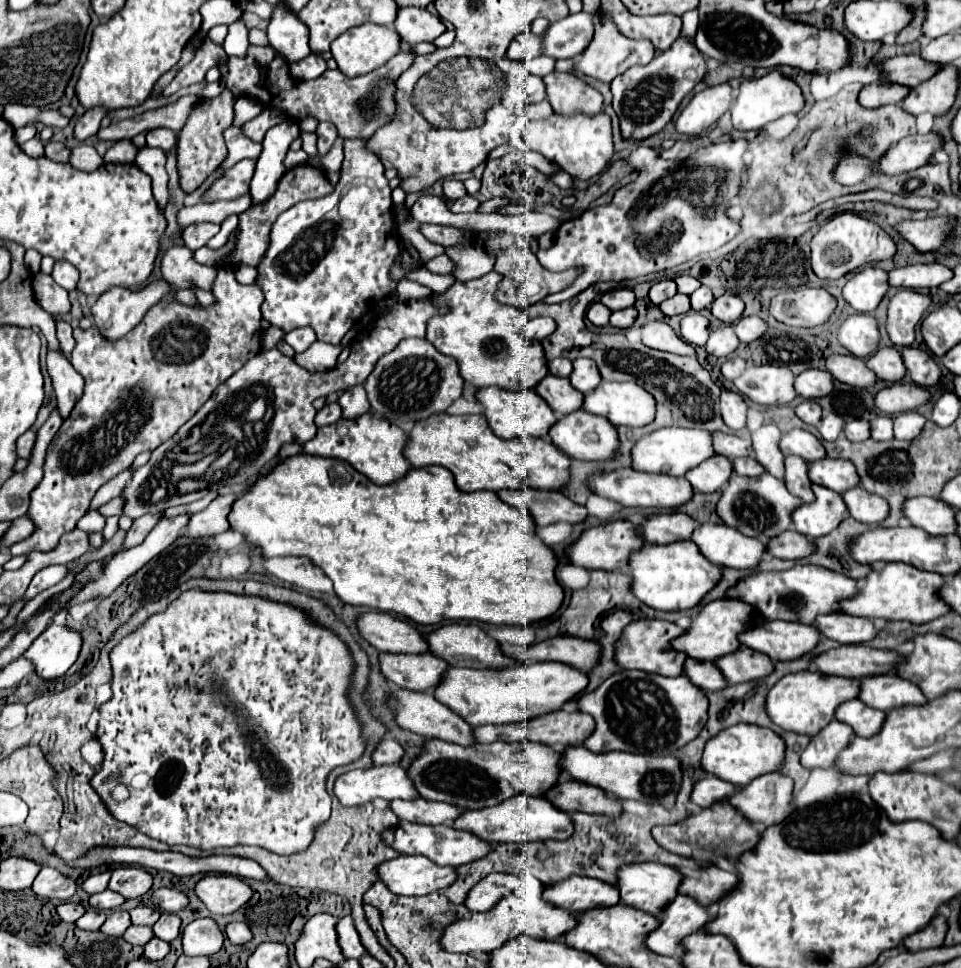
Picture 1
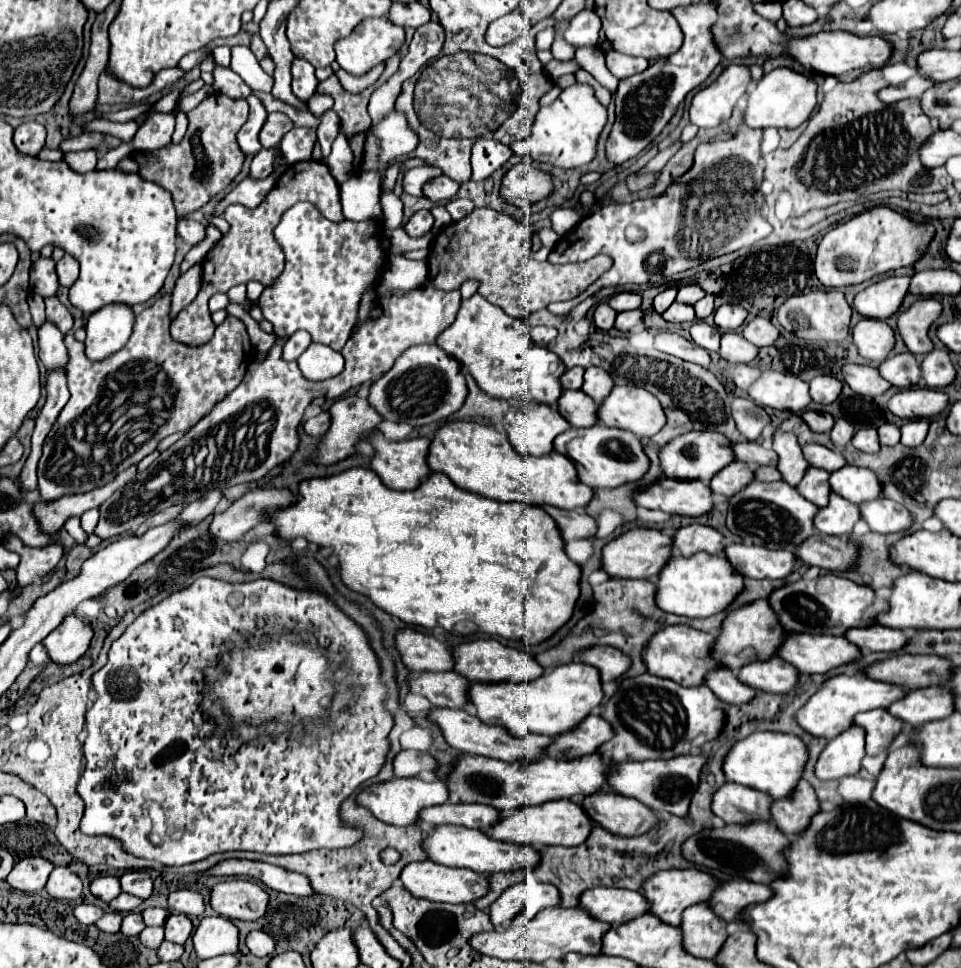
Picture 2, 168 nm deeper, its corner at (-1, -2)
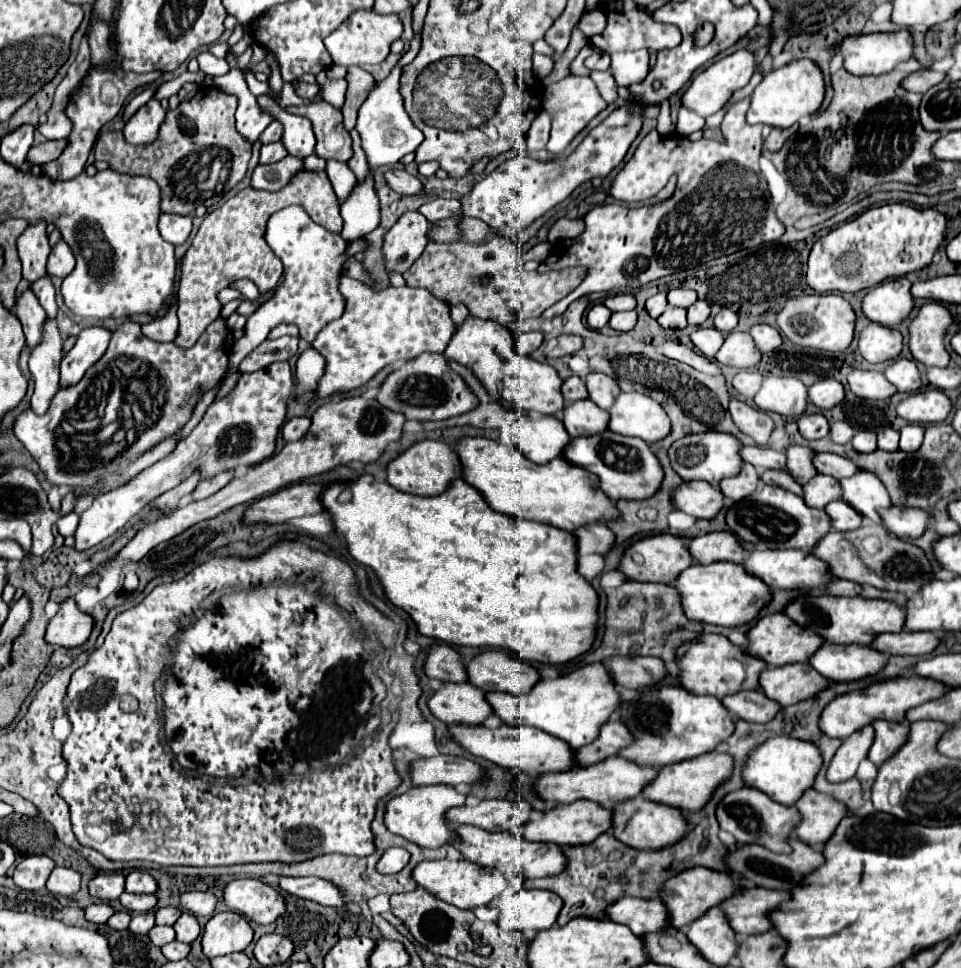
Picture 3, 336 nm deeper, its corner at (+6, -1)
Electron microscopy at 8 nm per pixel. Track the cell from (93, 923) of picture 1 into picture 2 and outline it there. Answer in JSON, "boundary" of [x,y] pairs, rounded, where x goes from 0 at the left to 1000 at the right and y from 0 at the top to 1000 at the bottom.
{"boundary":[[[110,942],[98,957],[106,963],[123,963],[125,961],[125,950],[127,950],[125,942]]]}

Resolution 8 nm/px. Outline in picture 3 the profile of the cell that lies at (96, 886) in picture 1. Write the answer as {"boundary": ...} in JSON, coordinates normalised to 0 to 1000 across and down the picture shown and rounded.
{"boundary":[[[107,902],[93,910],[93,923],[107,931],[124,929],[128,920],[130,920],[130,904],[126,902]]]}

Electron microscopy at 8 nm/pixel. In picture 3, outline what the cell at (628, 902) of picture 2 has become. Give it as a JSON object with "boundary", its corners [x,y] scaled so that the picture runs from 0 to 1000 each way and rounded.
{"boundary":[[[648,927],[632,939],[632,949],[652,956],[661,966],[669,964],[686,964],[686,960],[694,960],[694,939],[686,929],[663,929]]]}

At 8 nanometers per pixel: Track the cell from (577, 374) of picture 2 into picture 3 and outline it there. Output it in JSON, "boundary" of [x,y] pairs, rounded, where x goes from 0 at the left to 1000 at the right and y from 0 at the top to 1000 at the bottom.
{"boundary":[[[592,389],[592,392],[586,396],[584,404],[586,404],[586,410],[588,410],[590,416],[592,416],[592,414],[600,414],[600,412],[611,412],[611,410],[613,410],[611,400],[609,400],[609,396],[607,396],[602,389]]]}

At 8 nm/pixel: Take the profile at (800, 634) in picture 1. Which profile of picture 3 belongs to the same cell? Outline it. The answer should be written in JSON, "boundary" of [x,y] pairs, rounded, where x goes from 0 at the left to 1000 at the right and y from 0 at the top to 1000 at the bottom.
{"boundary":[[[858,664],[842,685],[865,704],[894,704],[917,695],[923,687],[923,679],[898,666]]]}

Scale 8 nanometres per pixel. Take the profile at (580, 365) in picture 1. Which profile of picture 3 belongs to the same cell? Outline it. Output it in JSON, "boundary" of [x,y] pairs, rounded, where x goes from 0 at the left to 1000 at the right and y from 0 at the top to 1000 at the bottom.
{"boundary":[[[627,385],[611,387],[609,396],[611,396],[611,402],[613,402],[613,412],[630,425],[636,423],[636,418],[640,416],[640,410],[644,410],[644,406],[646,406],[642,394],[627,387]]]}

